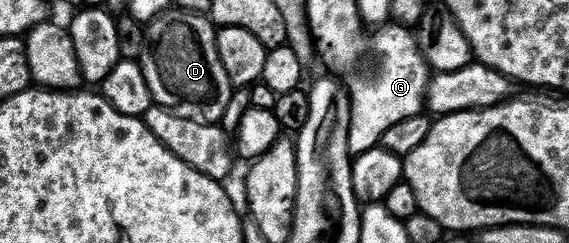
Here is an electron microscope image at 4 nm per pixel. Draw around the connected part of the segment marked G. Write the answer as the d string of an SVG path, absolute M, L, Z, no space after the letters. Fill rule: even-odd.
M385 26L378 32L381 33L373 40L373 60L377 65L369 81L357 92L361 105L354 110L351 119L353 150L357 154L378 147L397 124L421 114L427 104L431 69L421 52L418 37L404 26Z

